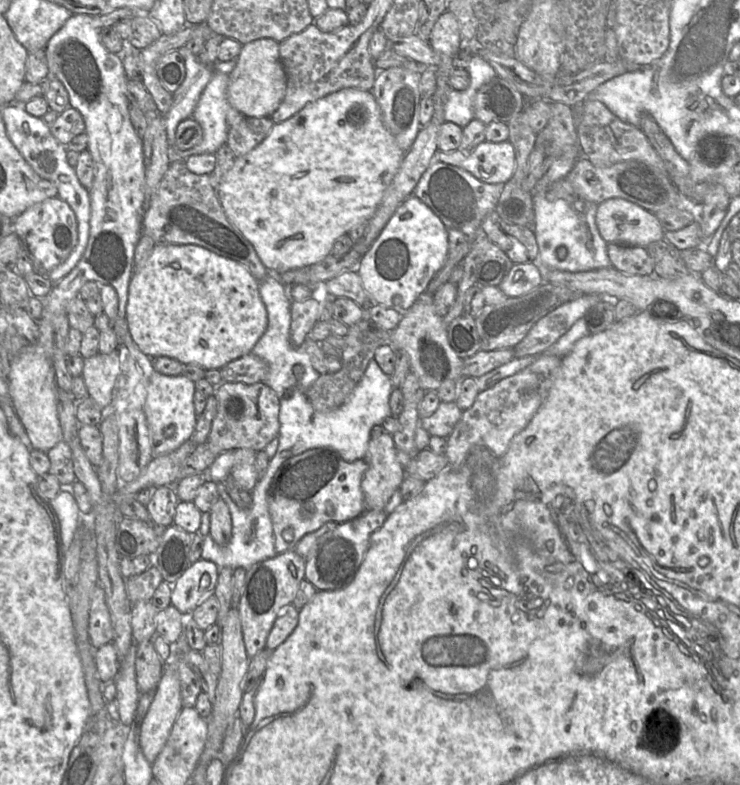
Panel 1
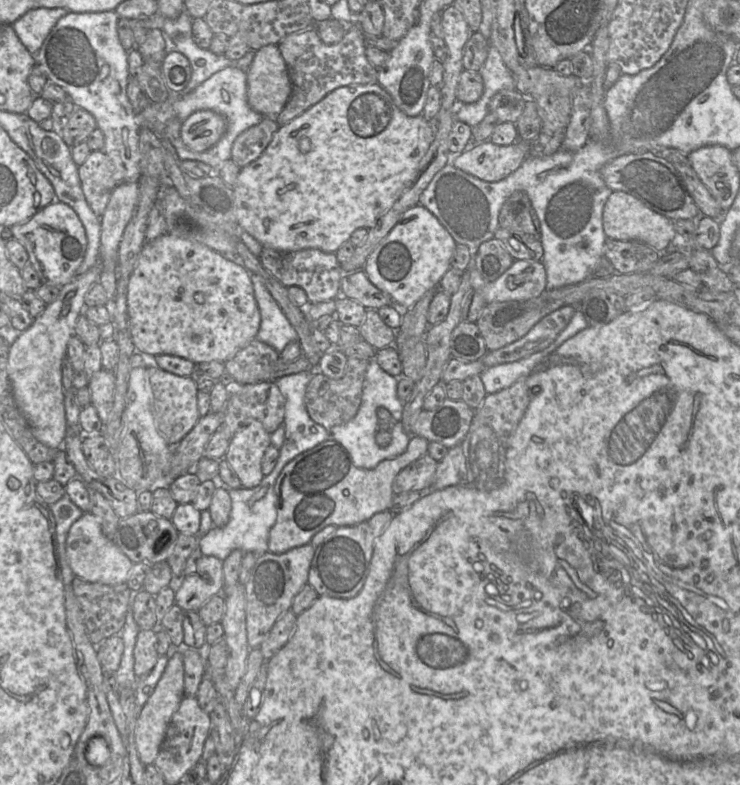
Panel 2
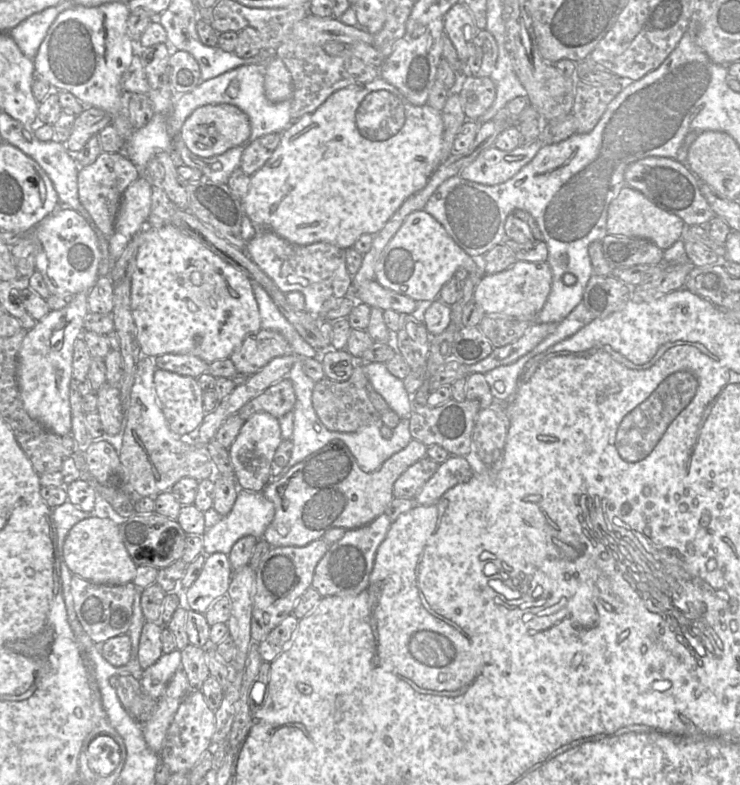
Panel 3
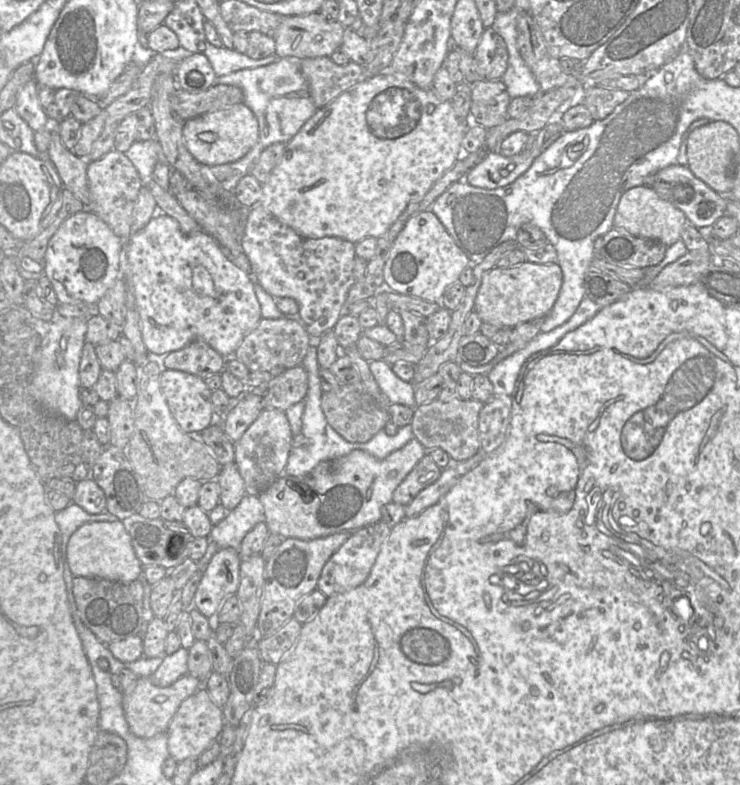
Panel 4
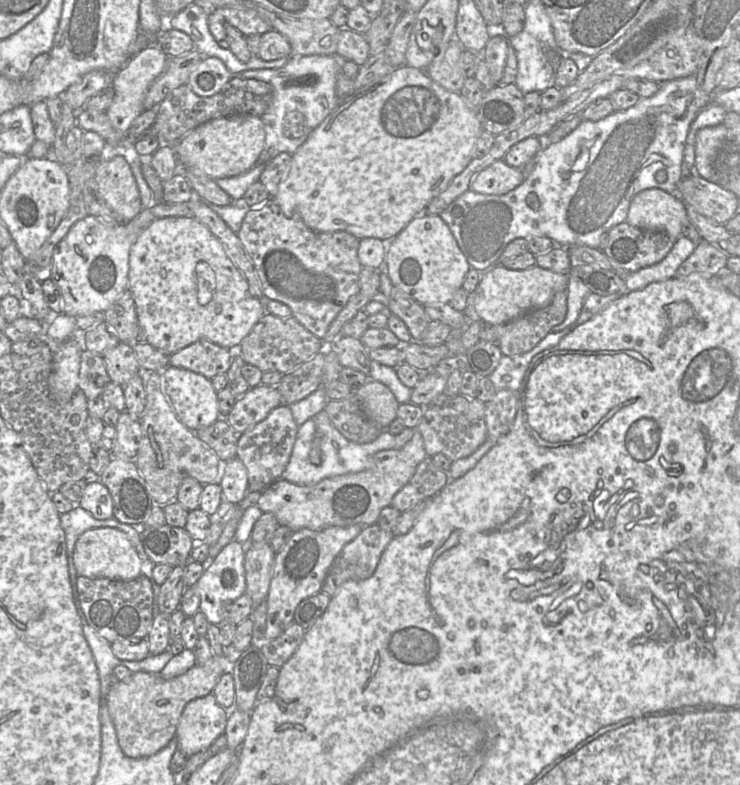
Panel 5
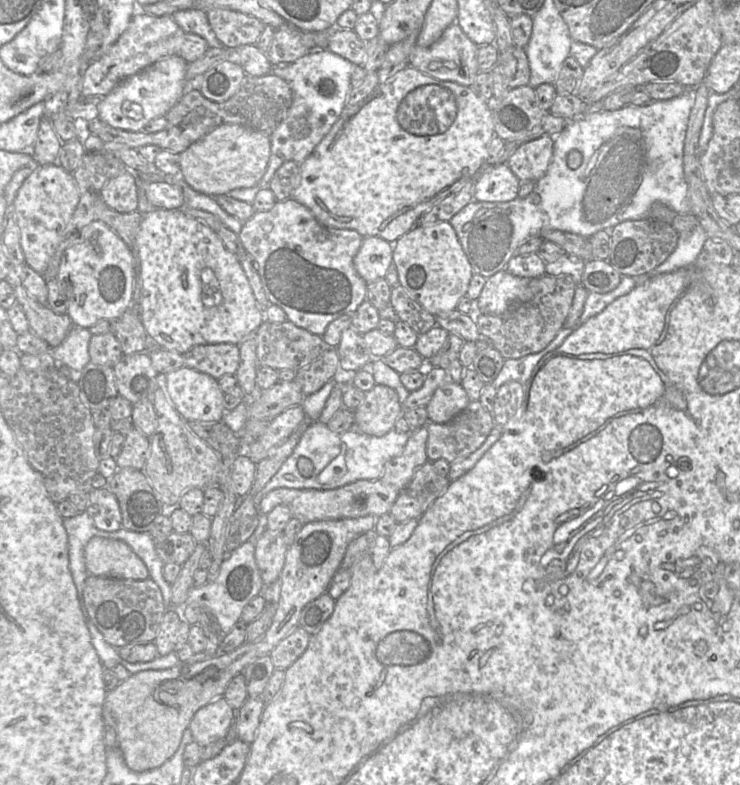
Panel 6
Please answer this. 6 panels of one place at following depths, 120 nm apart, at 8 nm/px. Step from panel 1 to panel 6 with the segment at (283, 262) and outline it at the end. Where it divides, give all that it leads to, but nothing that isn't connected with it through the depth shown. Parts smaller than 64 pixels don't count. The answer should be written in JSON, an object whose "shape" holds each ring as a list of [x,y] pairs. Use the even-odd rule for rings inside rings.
{"shape":[[[409,65],[384,84],[378,84],[376,90],[356,106],[346,107],[345,104],[340,117],[328,134],[300,164],[301,180],[289,199],[296,200],[306,206],[317,220],[326,226],[355,230],[363,238],[376,236],[387,242],[398,240],[417,225],[420,217],[437,202],[461,189],[468,181],[475,181],[486,162],[488,144],[494,135],[493,118],[487,100],[479,97],[471,87],[452,81],[438,80]]]}

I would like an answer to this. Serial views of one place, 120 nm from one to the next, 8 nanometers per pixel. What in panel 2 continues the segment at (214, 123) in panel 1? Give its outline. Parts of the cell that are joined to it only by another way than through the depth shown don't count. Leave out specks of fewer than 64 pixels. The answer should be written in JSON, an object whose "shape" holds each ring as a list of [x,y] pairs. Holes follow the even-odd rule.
{"shape":[[[230,66],[216,72],[187,94],[181,95],[180,93],[171,93],[165,101],[151,103],[138,116],[139,126],[151,129],[158,137],[164,136],[165,125],[170,119],[178,118],[180,121],[183,121],[192,113],[199,110],[212,110],[223,115],[228,123],[225,134],[214,146],[203,152],[196,152],[189,149],[182,140],[178,141],[178,146],[173,147],[180,160],[196,160],[204,162],[211,166],[214,172],[217,172],[226,160],[231,159],[232,145],[237,136],[249,127],[260,123],[263,118],[265,118],[248,105],[246,70]]]}

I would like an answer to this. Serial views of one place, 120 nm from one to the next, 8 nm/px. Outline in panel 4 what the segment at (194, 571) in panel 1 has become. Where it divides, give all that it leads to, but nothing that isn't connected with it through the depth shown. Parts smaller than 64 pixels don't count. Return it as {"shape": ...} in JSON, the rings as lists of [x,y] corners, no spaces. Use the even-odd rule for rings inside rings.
{"shape":[[[225,548],[219,549],[208,563],[193,599],[193,607],[208,619],[214,621],[223,601],[236,595],[241,562],[237,549]]]}

